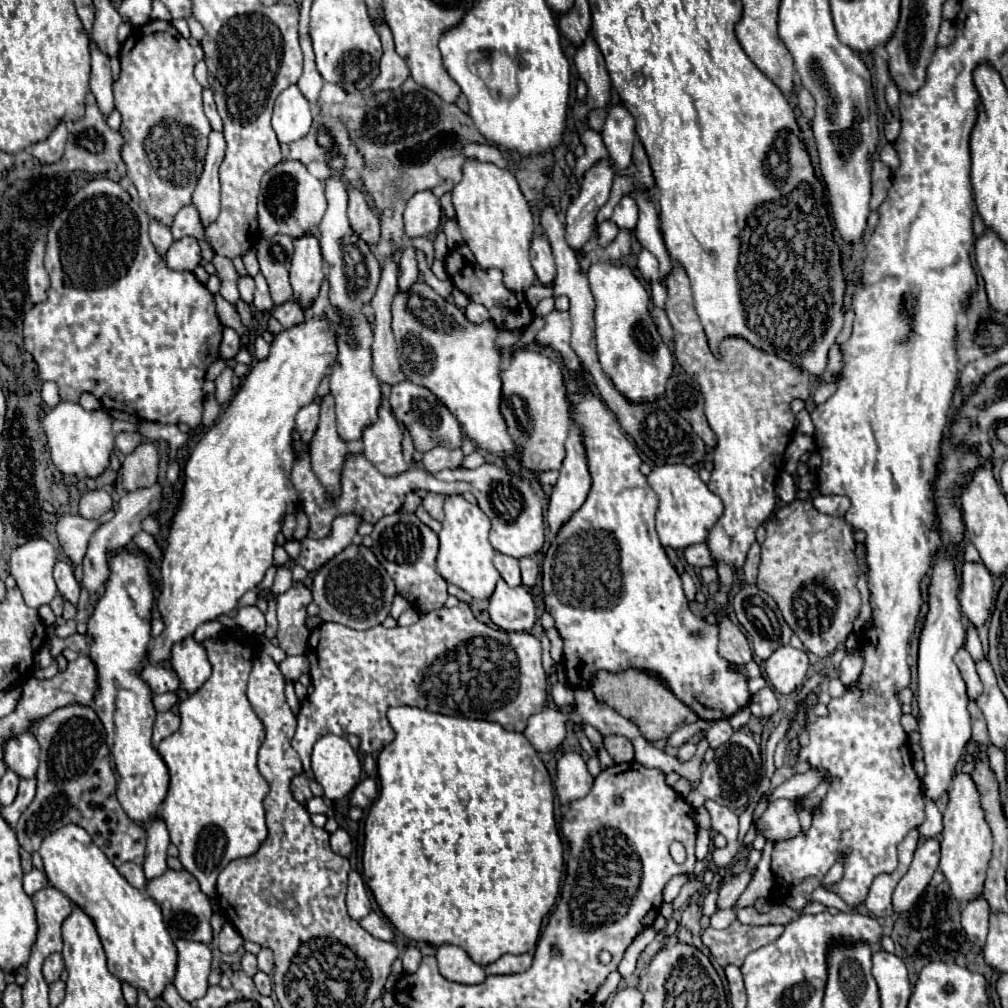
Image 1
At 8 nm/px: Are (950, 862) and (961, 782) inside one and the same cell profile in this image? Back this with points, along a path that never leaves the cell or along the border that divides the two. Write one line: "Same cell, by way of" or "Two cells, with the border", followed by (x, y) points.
Same cell, by way of (964, 836), (969, 799)

